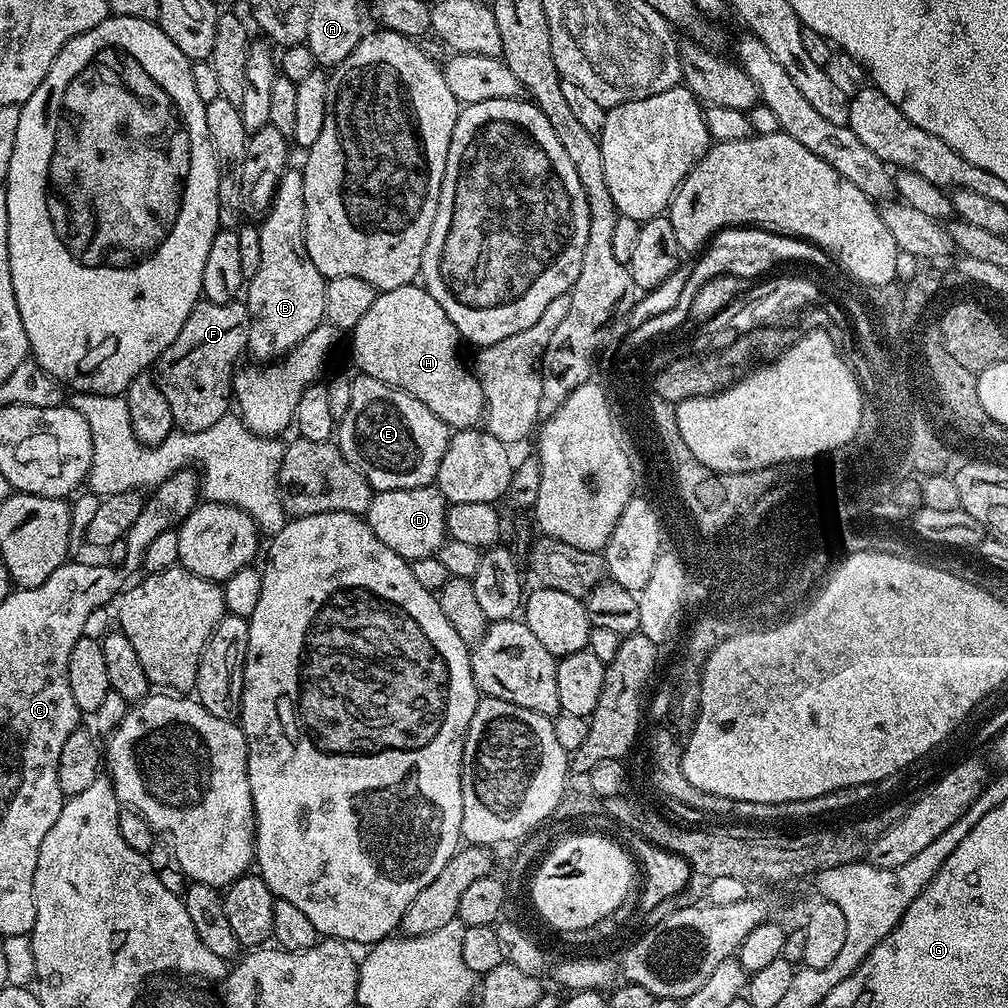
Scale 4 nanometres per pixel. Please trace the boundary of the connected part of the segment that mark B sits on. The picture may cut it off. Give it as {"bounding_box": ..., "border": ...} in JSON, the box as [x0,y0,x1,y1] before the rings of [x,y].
{"bounding_box":[246,167,326,362],"border":[[[289,167],[282,174],[274,202],[258,227],[262,238],[262,266],[258,266],[258,274],[251,276],[246,284],[250,318],[247,351],[253,352],[262,360],[260,362],[276,362],[298,347],[318,325],[325,323],[326,278],[318,266],[310,262],[310,254],[306,250],[304,173],[299,167]]]}

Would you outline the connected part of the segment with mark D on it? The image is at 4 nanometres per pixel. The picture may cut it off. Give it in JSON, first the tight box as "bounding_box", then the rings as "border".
{"bounding_box":[366,488,449,562],"border":[[[399,488],[376,492],[366,513],[370,530],[378,534],[381,542],[386,542],[390,550],[409,562],[439,553],[444,541],[448,539],[446,514],[449,503],[439,488]]]}

